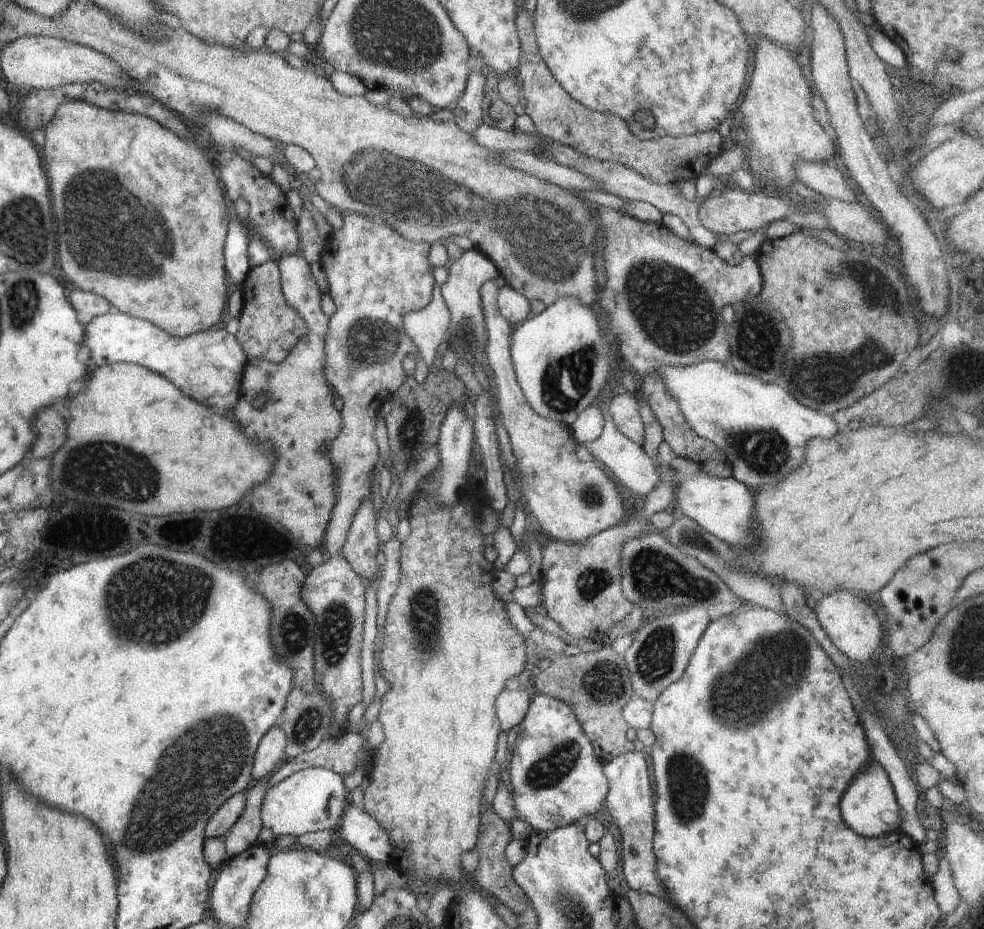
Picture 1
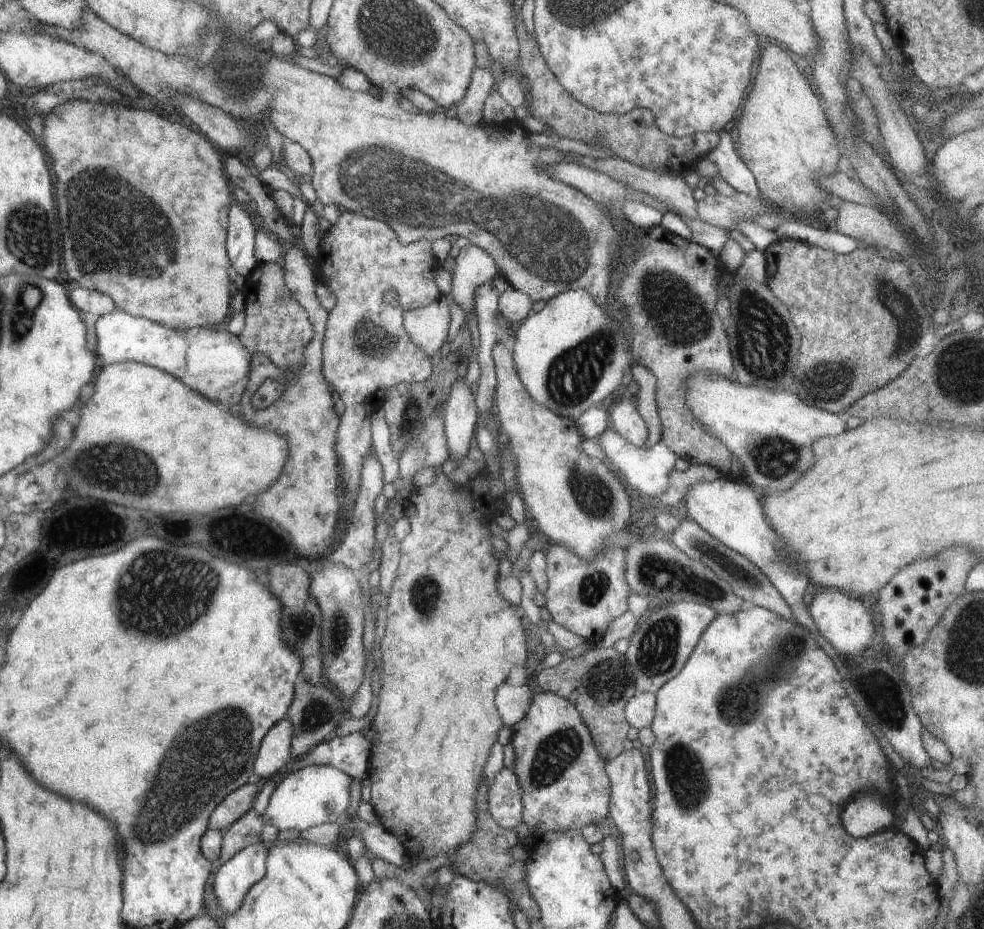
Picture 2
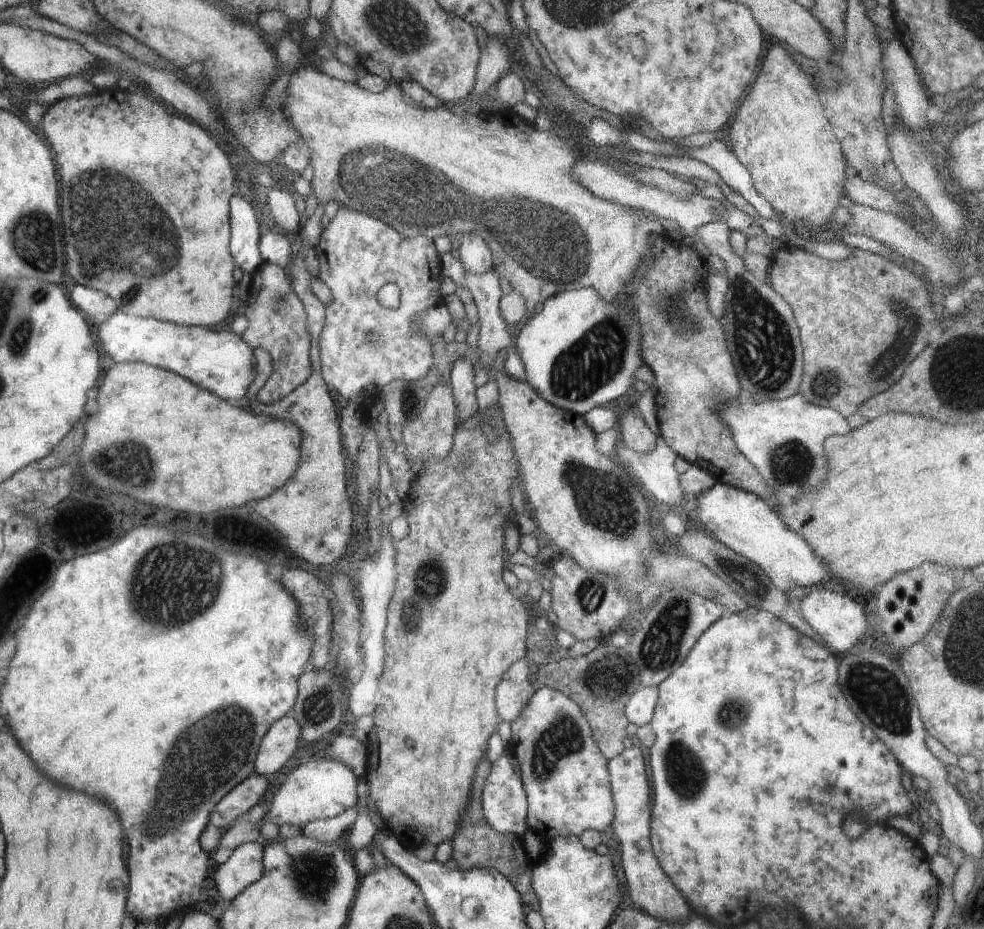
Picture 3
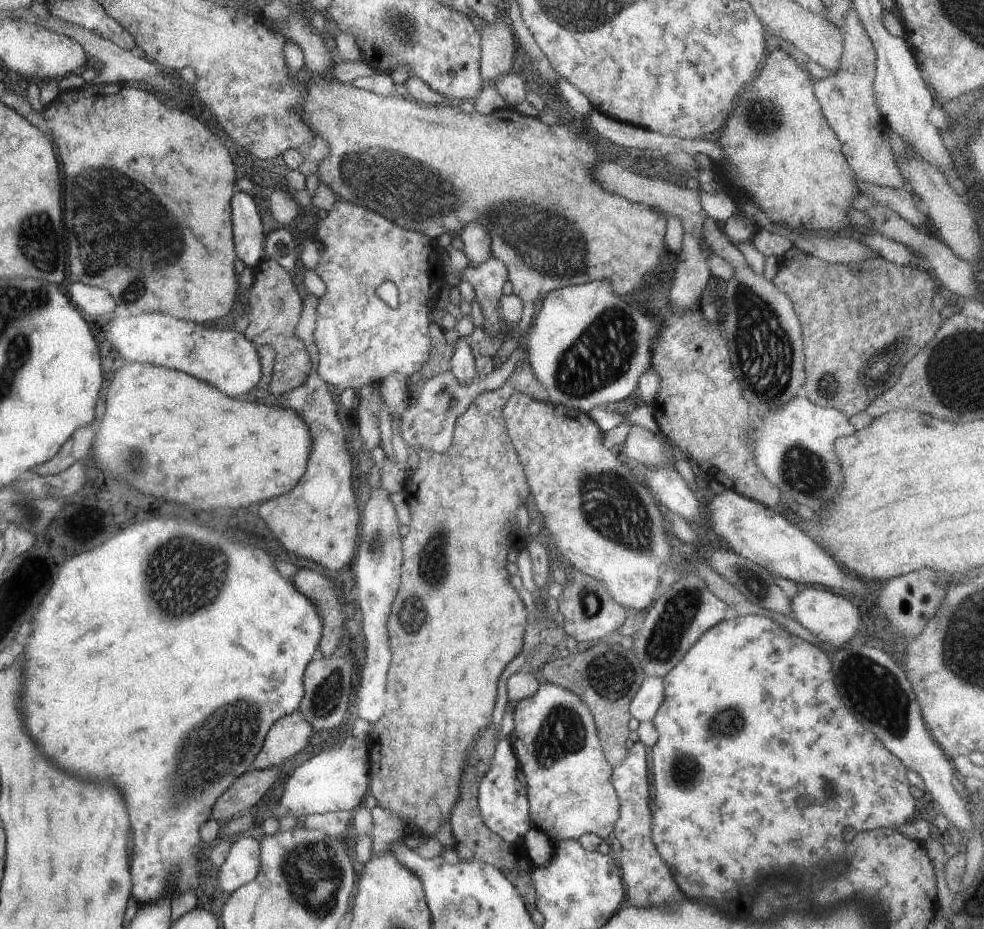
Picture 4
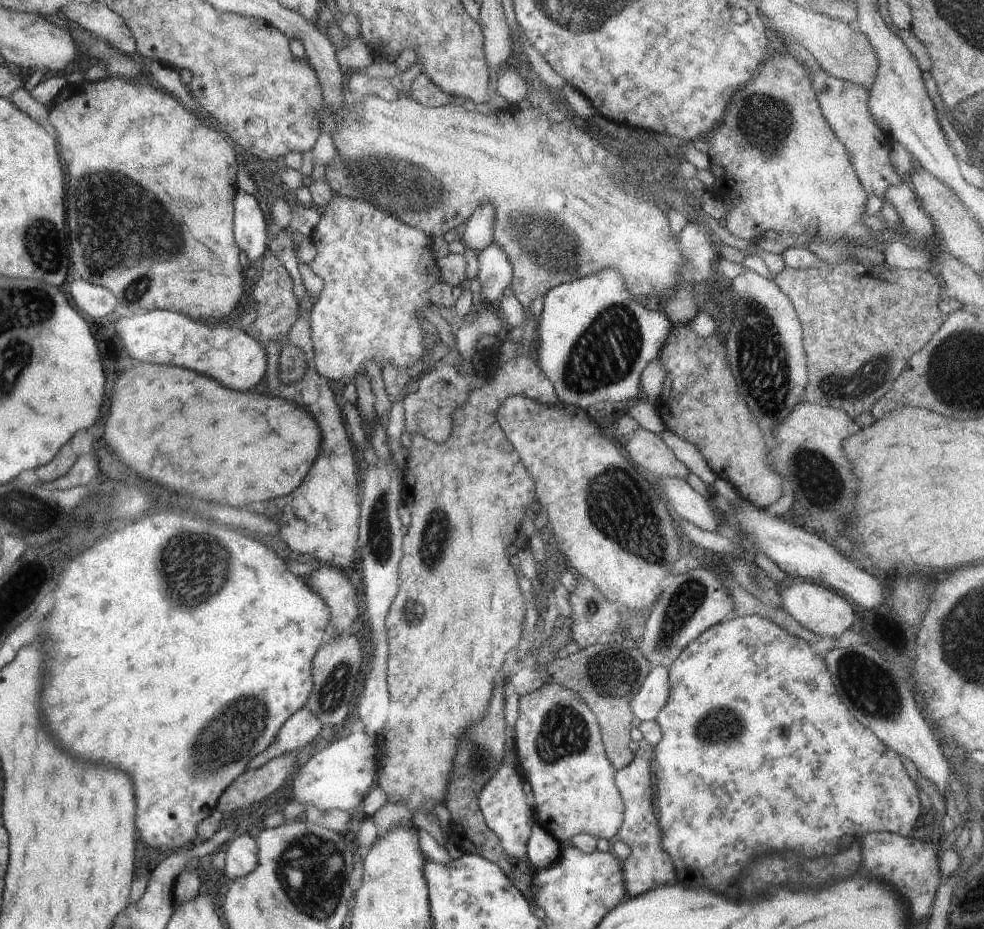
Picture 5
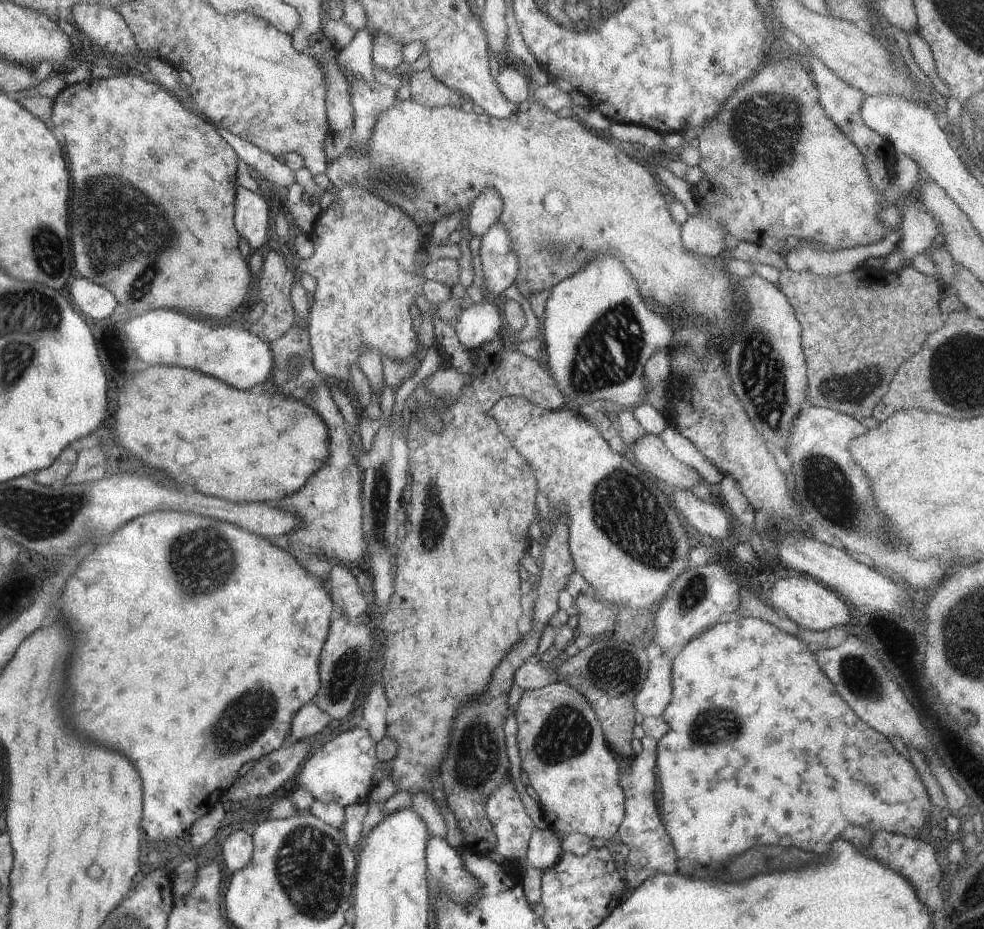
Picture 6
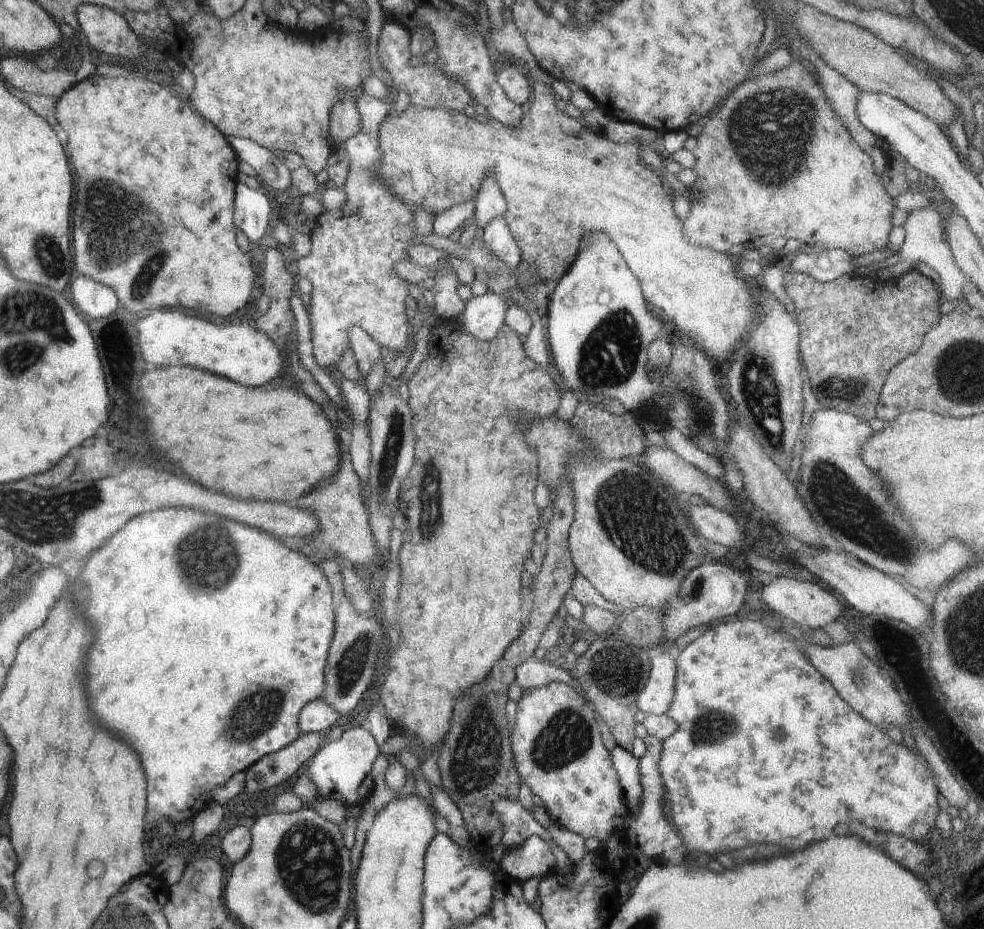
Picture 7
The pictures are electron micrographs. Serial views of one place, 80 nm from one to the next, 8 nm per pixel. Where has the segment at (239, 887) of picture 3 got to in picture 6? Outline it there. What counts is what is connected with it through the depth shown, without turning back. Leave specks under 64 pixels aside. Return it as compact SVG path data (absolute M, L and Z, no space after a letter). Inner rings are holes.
M236 831L225 840L222 852L224 864L234 874L249 866L253 857L253 836Z

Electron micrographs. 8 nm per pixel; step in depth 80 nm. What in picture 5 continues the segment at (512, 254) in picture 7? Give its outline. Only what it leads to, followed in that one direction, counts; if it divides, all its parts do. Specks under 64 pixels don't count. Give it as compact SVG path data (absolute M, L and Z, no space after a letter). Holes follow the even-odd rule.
M492 243L478 256L478 282L481 284L483 305L497 306L503 292L511 285L513 268L501 247Z

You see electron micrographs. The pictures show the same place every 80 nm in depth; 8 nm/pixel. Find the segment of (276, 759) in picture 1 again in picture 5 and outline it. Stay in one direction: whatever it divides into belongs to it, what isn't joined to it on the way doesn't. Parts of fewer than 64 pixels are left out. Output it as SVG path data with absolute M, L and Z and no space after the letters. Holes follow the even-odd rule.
M306 707L295 712L280 727L274 742L261 753L258 753L247 766L247 770L260 768L269 760L286 753L296 754L312 742L322 730L322 723Z

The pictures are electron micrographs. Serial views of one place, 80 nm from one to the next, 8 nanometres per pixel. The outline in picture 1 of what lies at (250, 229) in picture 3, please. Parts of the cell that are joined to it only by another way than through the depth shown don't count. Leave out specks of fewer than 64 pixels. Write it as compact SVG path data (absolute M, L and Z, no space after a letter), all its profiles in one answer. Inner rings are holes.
M232 220L228 226L226 246L224 246L224 262L228 276L234 284L242 284L252 268L248 258L249 240L246 236L247 229L237 220Z

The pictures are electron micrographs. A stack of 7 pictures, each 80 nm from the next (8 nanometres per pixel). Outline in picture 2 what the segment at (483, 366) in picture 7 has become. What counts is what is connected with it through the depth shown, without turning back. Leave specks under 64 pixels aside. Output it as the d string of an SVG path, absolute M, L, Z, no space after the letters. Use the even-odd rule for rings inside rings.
M440 466L434 467L436 468L436 481L431 484L430 486L424 487L414 487L412 492L408 495L408 498L404 504L402 504L405 508L405 516L408 517L411 526L411 532L407 535L400 545L400 564L398 566L397 572L398 576L396 576L396 582L393 583L391 592L388 597L388 604L386 605L387 610L387 625L385 629L384 637L381 640L381 651L382 651L382 664L381 664L381 673L379 675L381 688L378 694L379 698L379 706L377 715L373 718L372 721L372 728L378 733L378 741L373 742L373 747L371 750L371 757L370 757L370 766L369 766L369 779L372 782L371 788L371 798L369 803L372 805L375 814L379 817L381 825L388 829L391 833L396 834L399 838L399 841L402 843L402 846L405 850L405 853L410 856L412 859L416 860L416 864L420 860L418 855L419 854L426 854L427 858L434 858L438 856L440 852L446 852L449 854L449 857L452 858L452 853L456 853L457 849L461 847L464 843L467 843L469 839L472 838L474 831L476 830L476 793L478 792L479 786L483 782L483 770L486 766L486 761L490 758L490 750L492 750L492 745L494 742L497 741L498 732L503 727L502 719L500 718L499 712L497 711L496 706L494 706L494 692L497 691L498 686L502 683L506 682L506 678L508 678L508 674L510 674L510 670L514 668L514 666L523 666L523 667L533 667L535 665L536 660L536 652L535 648L533 648L533 640L532 634L529 631L529 627L527 621L524 618L523 612L521 611L520 607L516 607L512 604L508 604L500 594L498 594L498 590L496 590L496 580L498 580L498 560L496 558L492 558L492 544L490 544L490 531L488 526L484 524L484 520L486 520L486 514L488 514L488 508L486 508L486 498L482 496L484 492L478 492L478 490L486 490L488 488L489 482L489 473L484 472L477 476L475 479L472 479L467 484L458 485L453 483L446 477L446 472L448 470L448 466Z

